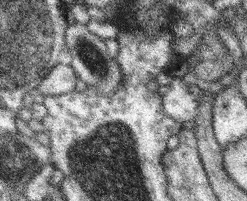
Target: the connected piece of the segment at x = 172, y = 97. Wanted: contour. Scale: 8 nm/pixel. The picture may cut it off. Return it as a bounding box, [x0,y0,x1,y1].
[161,77,197,125]

